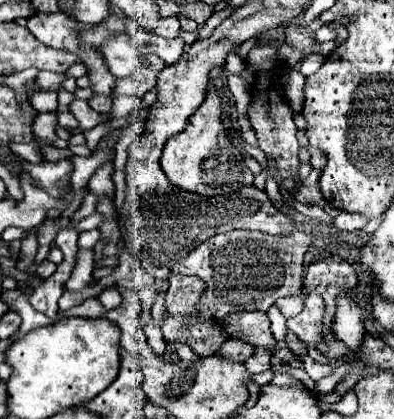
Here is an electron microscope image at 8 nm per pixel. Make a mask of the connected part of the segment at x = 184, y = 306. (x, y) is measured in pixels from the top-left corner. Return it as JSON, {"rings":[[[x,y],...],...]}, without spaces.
{"rings":[[[169,275],[169,291],[165,297],[165,305],[173,307],[175,313],[195,313],[197,301],[203,293],[203,281],[199,277],[185,275]]]}

